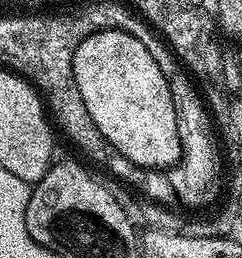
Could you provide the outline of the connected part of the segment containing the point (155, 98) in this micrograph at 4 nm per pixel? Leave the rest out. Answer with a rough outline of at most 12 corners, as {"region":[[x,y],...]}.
{"region":[[108,28],[73,55],[91,122],[131,162],[181,159],[151,50]]}

